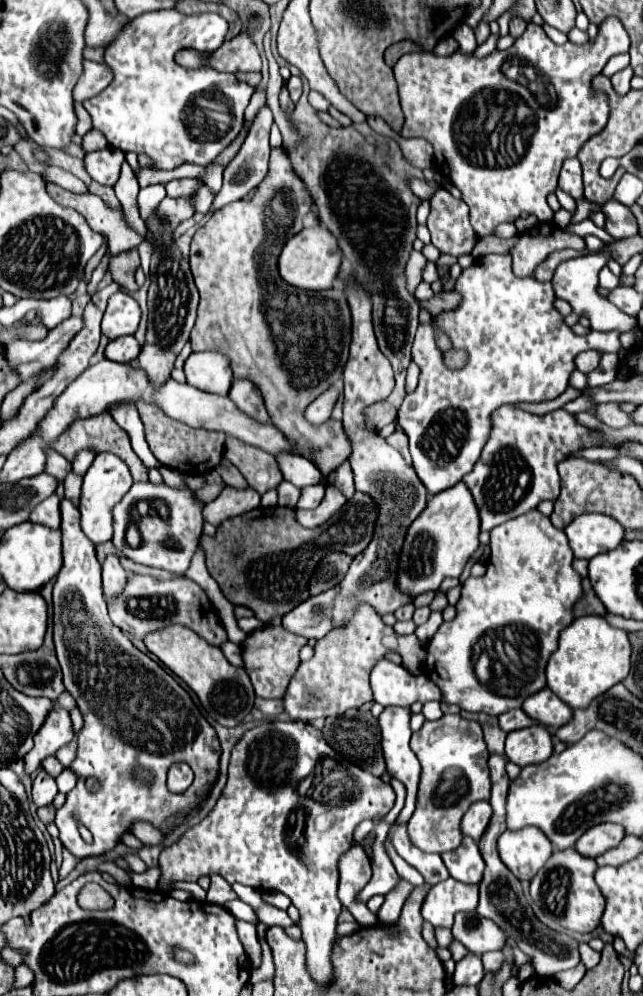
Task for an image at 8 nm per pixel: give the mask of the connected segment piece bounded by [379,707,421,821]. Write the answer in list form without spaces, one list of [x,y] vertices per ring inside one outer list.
[[[385,707],[383,713],[379,715],[379,729],[381,729],[381,747],[383,747],[383,755],[387,761],[387,773],[401,781],[405,785],[407,797],[405,797],[405,807],[399,813],[397,821],[409,821],[413,809],[415,809],[415,795],[417,795],[417,783],[419,783],[419,761],[415,757],[415,753],[409,747],[409,739],[411,739],[411,729],[409,729],[409,709],[399,709],[399,707]]]

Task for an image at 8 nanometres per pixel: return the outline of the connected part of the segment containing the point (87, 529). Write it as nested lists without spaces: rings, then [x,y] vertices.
[[[97,453],[95,461],[91,463],[91,467],[83,477],[81,507],[79,507],[83,533],[95,545],[113,539],[113,507],[123,499],[123,493],[127,493],[131,485],[133,485],[133,477],[123,459],[119,459],[115,453]]]

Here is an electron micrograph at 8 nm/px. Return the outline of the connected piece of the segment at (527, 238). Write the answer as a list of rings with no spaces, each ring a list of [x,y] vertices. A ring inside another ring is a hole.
[[[553,221],[539,223],[519,233],[517,243],[509,251],[513,257],[513,273],[517,277],[531,277],[533,269],[553,251],[575,249],[585,251],[585,241],[579,235],[565,233]]]

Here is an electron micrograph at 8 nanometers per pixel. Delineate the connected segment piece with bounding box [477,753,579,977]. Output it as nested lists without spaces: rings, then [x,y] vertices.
[[[493,753],[489,757],[489,771],[491,771],[491,783],[493,783],[489,803],[493,807],[493,817],[491,817],[491,823],[489,823],[487,831],[483,833],[483,837],[479,841],[479,849],[481,849],[481,855],[483,855],[483,861],[485,861],[485,875],[483,875],[483,881],[479,885],[481,897],[479,897],[477,911],[479,911],[479,915],[483,915],[487,919],[493,919],[507,933],[507,937],[511,937],[517,943],[517,947],[531,957],[531,965],[535,967],[535,971],[539,975],[551,977],[559,971],[573,969],[579,963],[577,941],[573,941],[565,933],[551,931],[549,927],[545,927],[543,923],[539,923],[535,919],[535,915],[533,915],[531,907],[527,905],[527,899],[521,891],[521,883],[517,881],[515,875],[511,875],[511,871],[503,865],[503,861],[497,855],[497,837],[507,829],[505,827],[505,795],[507,795],[507,789],[509,789],[509,777],[507,777],[507,771],[505,771],[505,763],[507,763],[505,755],[495,755]]]

